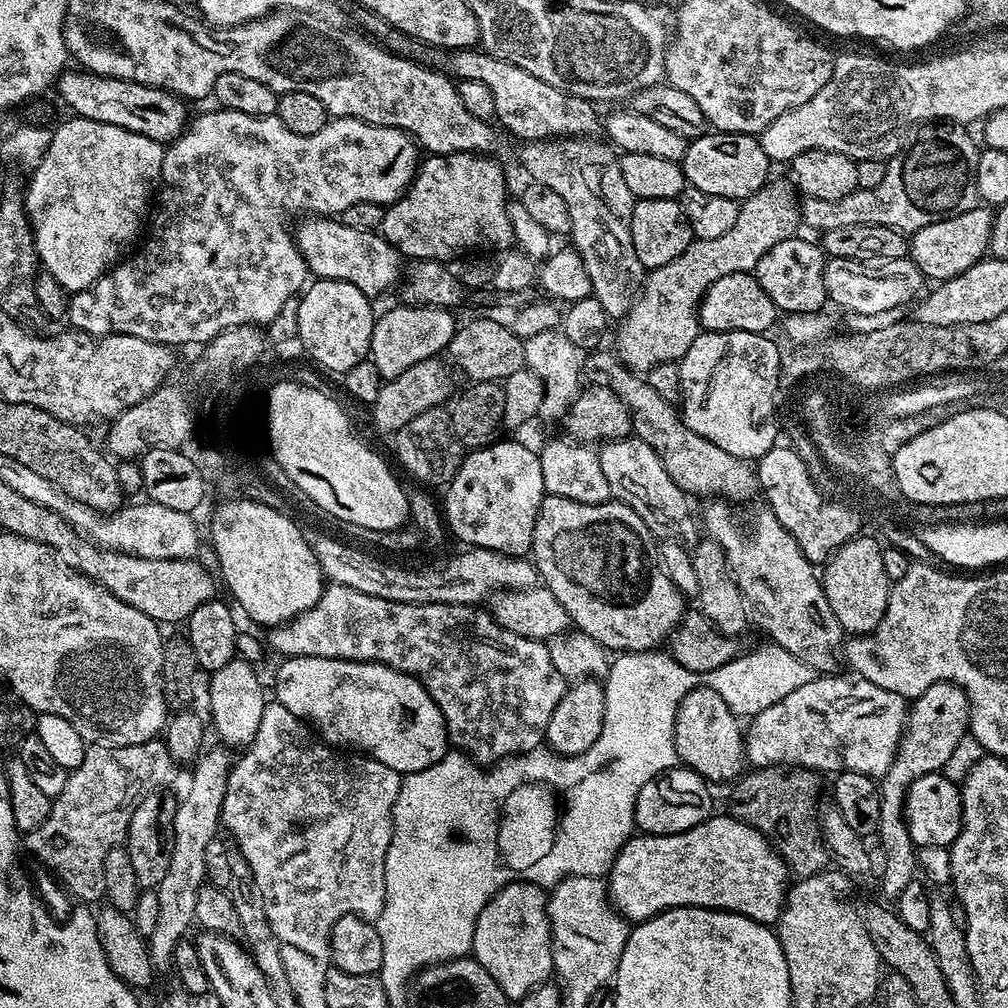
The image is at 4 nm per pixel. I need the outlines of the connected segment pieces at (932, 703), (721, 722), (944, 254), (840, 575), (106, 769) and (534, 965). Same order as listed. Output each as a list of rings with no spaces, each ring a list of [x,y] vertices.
[[[951,682],[931,684],[923,694],[911,701],[906,712],[904,732],[890,770],[922,770],[922,775],[940,772],[950,758],[954,746],[969,735],[968,696]]]
[[[712,687],[691,688],[676,711],[674,746],[679,763],[683,767],[693,768],[709,782],[735,781],[746,768],[745,733],[739,723],[741,724],[741,721],[736,713]]]
[[[977,206],[957,216],[922,226],[910,236],[910,259],[920,267],[920,273],[932,282],[943,282],[970,270],[979,260],[985,259],[992,243],[991,207]]]
[[[861,534],[849,544],[842,545],[836,555],[823,565],[824,593],[830,602],[830,610],[834,610],[834,618],[838,618],[845,633],[870,633],[879,626],[886,614],[890,581],[882,562],[883,553],[882,544],[871,540],[867,534]]]
[[[163,739],[147,740],[145,744],[108,744],[92,744],[86,748],[81,764],[69,771],[66,786],[62,786],[60,793],[52,800],[48,817],[22,840],[23,847],[25,844],[68,887],[70,895],[88,904],[105,899],[106,879],[103,871],[106,856],[110,850],[125,843],[130,820],[139,803],[149,793],[155,793],[161,787],[159,784],[166,783],[178,768],[178,761],[169,754]]]
[[[509,882],[495,892],[474,926],[471,955],[498,982],[509,1001],[530,995],[553,975],[552,924],[548,921],[548,896],[539,884]]]

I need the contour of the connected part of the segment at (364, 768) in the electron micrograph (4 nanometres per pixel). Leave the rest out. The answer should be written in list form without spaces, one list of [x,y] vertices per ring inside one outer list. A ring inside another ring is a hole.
[[[275,702],[265,703],[264,713],[258,724],[257,733],[253,740],[243,749],[244,757],[237,759],[232,765],[232,771],[228,773],[228,785],[226,786],[226,798],[224,799],[224,811],[222,824],[233,836],[235,847],[239,848],[242,858],[249,863],[250,870],[257,880],[258,888],[265,898],[266,916],[270,926],[281,944],[290,943],[310,957],[317,958],[329,955],[328,939],[332,933],[334,922],[348,914],[363,916],[365,920],[377,921],[384,909],[384,863],[388,847],[392,841],[392,811],[398,798],[398,790],[402,779],[401,773],[390,770],[390,766],[382,766],[382,762],[373,760],[363,754],[352,754],[343,760],[335,756],[333,749],[303,720],[299,720],[286,706]]]

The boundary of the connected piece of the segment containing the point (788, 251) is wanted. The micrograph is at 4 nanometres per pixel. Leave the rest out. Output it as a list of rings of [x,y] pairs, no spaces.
[[[797,234],[778,242],[778,246],[770,246],[762,258],[758,258],[758,266],[754,270],[756,280],[770,294],[770,302],[784,314],[816,314],[823,304],[829,303],[826,282],[824,281],[824,266],[826,253],[819,243],[803,240],[803,235]]]

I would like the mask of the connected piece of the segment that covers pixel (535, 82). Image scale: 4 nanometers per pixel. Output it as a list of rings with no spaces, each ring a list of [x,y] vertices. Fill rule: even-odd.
[[[476,46],[449,51],[447,56],[449,68],[447,71],[457,81],[482,82],[494,94],[495,119],[501,120],[514,135],[521,136],[521,141],[531,142],[570,136],[588,138],[599,133],[596,132],[599,128],[601,131],[602,120],[596,117],[597,105],[593,101],[572,96],[561,88],[550,86],[550,82],[534,78],[534,74],[522,70],[522,66],[514,66],[514,62],[494,58]]]

